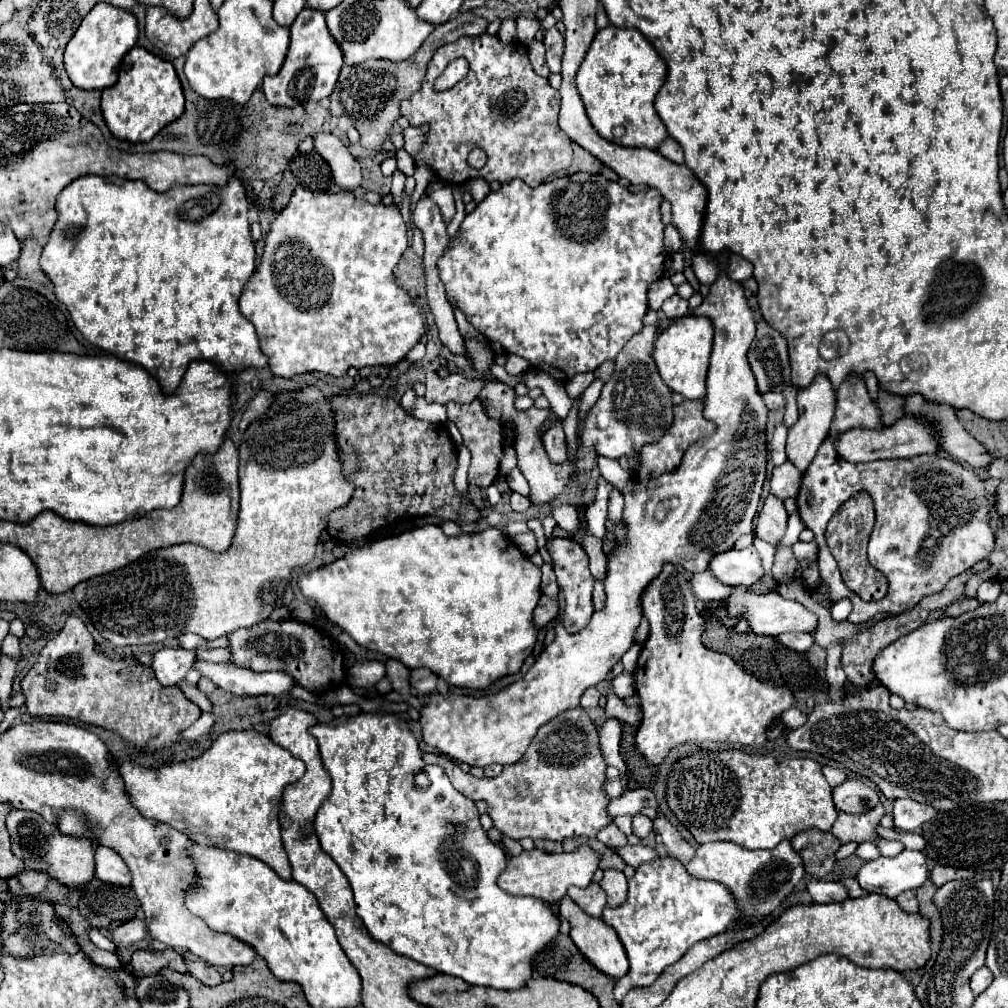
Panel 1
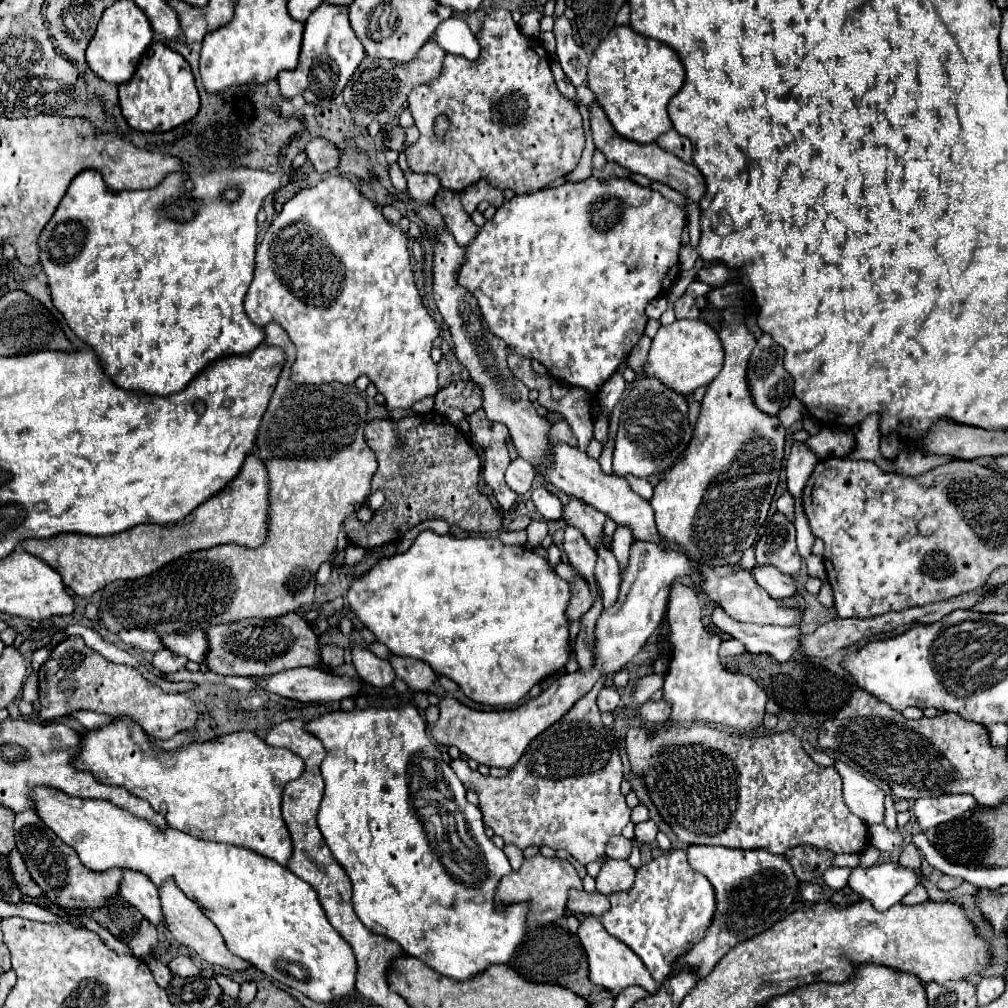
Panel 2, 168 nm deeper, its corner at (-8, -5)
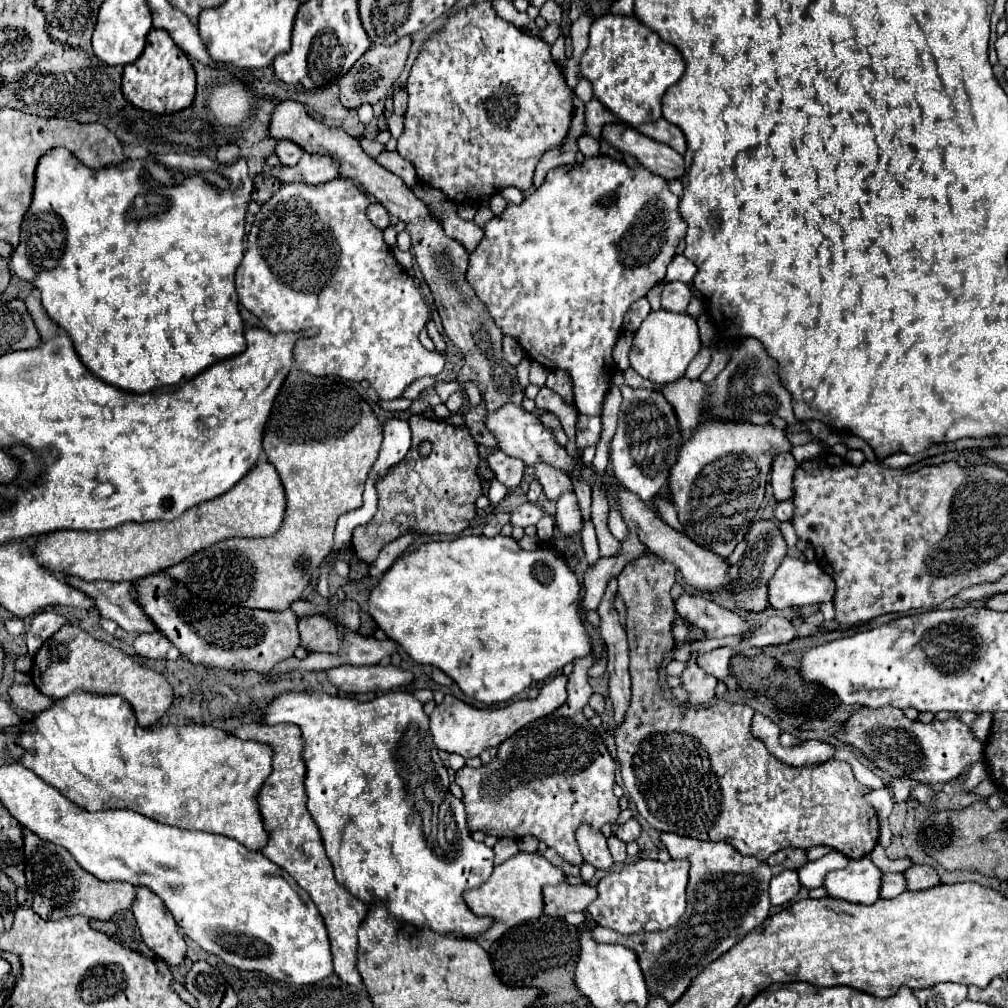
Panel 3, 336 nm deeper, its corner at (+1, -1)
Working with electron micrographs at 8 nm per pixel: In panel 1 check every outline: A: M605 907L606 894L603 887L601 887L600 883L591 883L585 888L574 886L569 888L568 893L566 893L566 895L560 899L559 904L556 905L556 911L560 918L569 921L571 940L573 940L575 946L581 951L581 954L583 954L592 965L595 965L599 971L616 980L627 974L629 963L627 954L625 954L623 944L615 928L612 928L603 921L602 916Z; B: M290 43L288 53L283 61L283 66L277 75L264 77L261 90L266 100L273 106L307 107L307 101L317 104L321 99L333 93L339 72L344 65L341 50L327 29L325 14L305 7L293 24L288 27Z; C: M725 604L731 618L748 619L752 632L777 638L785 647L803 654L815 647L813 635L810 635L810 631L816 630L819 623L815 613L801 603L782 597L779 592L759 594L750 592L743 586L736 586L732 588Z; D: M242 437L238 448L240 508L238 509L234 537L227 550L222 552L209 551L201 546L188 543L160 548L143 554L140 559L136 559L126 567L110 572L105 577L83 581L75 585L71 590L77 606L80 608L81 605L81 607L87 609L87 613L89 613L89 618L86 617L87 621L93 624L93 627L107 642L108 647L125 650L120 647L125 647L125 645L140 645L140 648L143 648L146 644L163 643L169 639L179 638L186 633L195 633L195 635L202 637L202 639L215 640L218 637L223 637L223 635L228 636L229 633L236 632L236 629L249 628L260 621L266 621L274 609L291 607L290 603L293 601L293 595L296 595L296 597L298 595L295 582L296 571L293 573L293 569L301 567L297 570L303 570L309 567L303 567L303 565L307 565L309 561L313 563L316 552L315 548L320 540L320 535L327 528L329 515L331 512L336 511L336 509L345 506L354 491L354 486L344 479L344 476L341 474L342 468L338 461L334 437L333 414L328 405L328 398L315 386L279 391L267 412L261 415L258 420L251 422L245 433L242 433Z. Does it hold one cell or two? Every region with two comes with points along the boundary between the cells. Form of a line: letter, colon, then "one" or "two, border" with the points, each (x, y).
A: two, border (566, 895), (584, 912), (601, 918)
B: one
C: two, border (809, 633), (805, 631), (783, 632), (775, 637)
D: one

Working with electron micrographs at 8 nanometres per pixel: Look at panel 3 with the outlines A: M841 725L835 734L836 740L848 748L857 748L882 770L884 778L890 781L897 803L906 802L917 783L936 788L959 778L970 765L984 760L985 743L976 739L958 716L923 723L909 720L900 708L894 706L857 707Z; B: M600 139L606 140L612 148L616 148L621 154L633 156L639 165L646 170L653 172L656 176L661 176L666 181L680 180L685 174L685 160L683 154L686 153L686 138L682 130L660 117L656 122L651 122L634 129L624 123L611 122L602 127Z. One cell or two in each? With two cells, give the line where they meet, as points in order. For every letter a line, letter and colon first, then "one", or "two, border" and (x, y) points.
A: two, border (889, 780), (893, 778), (907, 778), (916, 783)
B: two, border (637, 128), (649, 137), (669, 145), (682, 155)

